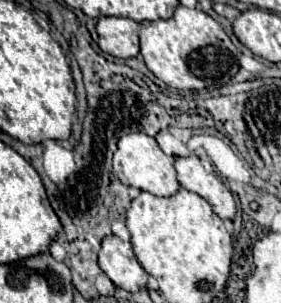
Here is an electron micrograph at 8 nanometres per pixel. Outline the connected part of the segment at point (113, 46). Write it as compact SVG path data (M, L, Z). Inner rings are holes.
M102 17L96 25L96 31L98 31L98 45L104 53L118 59L138 55L140 23L124 17Z

